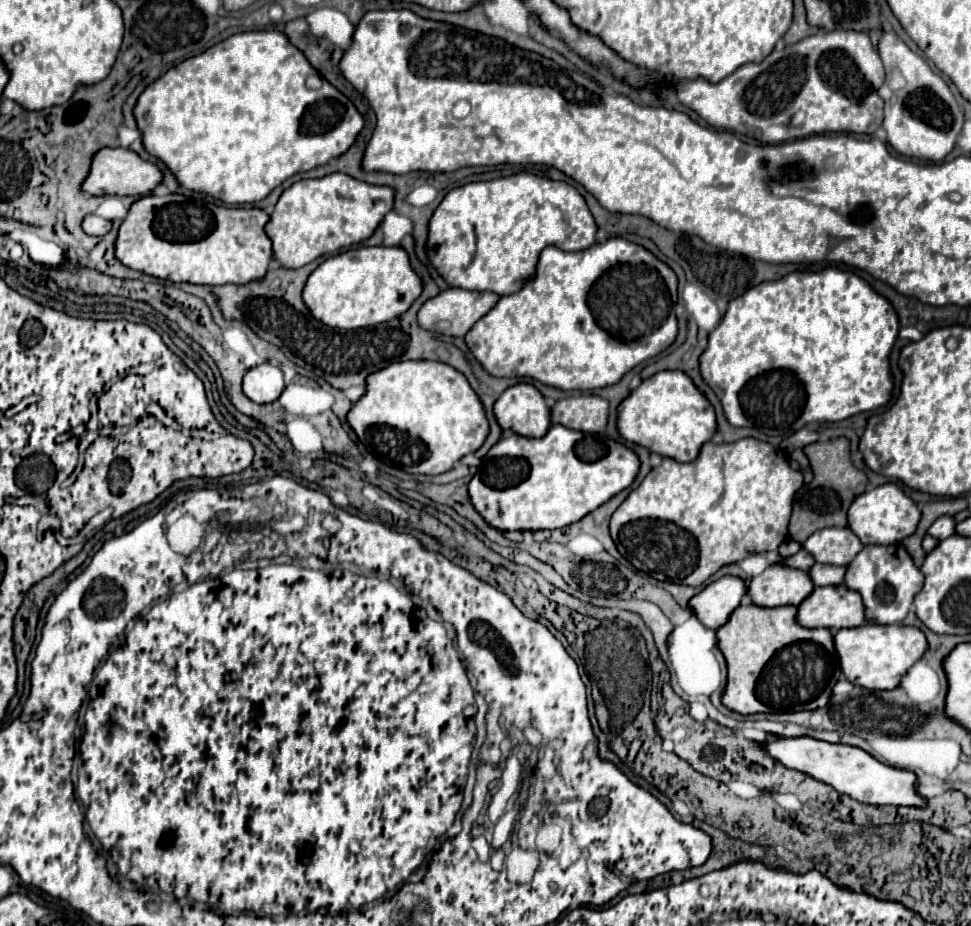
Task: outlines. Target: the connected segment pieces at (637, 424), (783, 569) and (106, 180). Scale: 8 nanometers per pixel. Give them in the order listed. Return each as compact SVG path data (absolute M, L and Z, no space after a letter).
M662 370L652 378L642 380L640 386L620 402L616 428L620 436L632 444L678 462L692 462L698 456L700 446L716 432L716 414L712 404L698 392L684 372Z
M782 564L768 566L762 574L754 576L748 584L748 596L752 604L762 608L774 606L798 606L814 588L808 572L788 568Z
M104 148L92 156L92 166L90 166L88 178L84 178L80 190L86 194L92 194L92 196L104 196L104 194L146 196L160 182L162 182L162 174L156 164L142 160L136 152L132 152L128 148Z

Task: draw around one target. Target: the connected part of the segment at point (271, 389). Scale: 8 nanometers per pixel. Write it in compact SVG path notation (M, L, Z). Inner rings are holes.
M264 362L256 368L250 368L242 380L244 394L256 404L270 404L278 400L284 390L284 378L280 368Z

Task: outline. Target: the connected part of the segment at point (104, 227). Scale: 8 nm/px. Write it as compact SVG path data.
M88 214L88 218L84 218L84 222L82 222L82 230L90 236L104 236L110 228L112 228L110 220L104 220L96 214Z

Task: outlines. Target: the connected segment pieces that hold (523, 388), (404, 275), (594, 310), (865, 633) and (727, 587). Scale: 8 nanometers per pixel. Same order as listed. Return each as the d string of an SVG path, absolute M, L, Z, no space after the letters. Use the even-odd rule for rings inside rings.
M514 384L500 394L494 416L504 432L528 438L542 438L550 428L550 414L544 396L532 384Z
M362 246L326 258L304 286L304 304L310 314L330 328L364 328L388 322L410 308L420 296L422 282L400 246Z
M610 238L602 244L592 244L586 250L580 252L562 252L556 246L546 246L538 258L536 264L536 272L532 278L528 278L524 282L524 286L510 294L510 296L502 296L496 306L484 314L484 318L480 318L480 322L476 322L476 326L472 326L472 330L468 330L468 334L464 336L466 346L470 348L470 352L474 354L474 358L482 364L482 368L496 378L534 378L546 386L554 386L560 390L594 390L594 388L602 388L602 386L610 386L616 384L628 370L632 370L636 364L660 354L662 350L666 350L678 332L678 322L676 322L676 314L674 314L674 304L678 298L676 292L678 280L674 276L674 272L660 260L656 260L646 248L632 244L624 238Z
M862 624L856 628L842 628L834 634L836 654L840 658L842 674L848 682L864 686L868 690L892 690L898 686L906 670L926 652L926 636L904 624L880 626L880 624Z
M722 576L716 582L708 584L702 592L690 598L688 608L706 628L720 628L726 624L730 614L740 606L742 596L746 594L746 582L736 576Z

